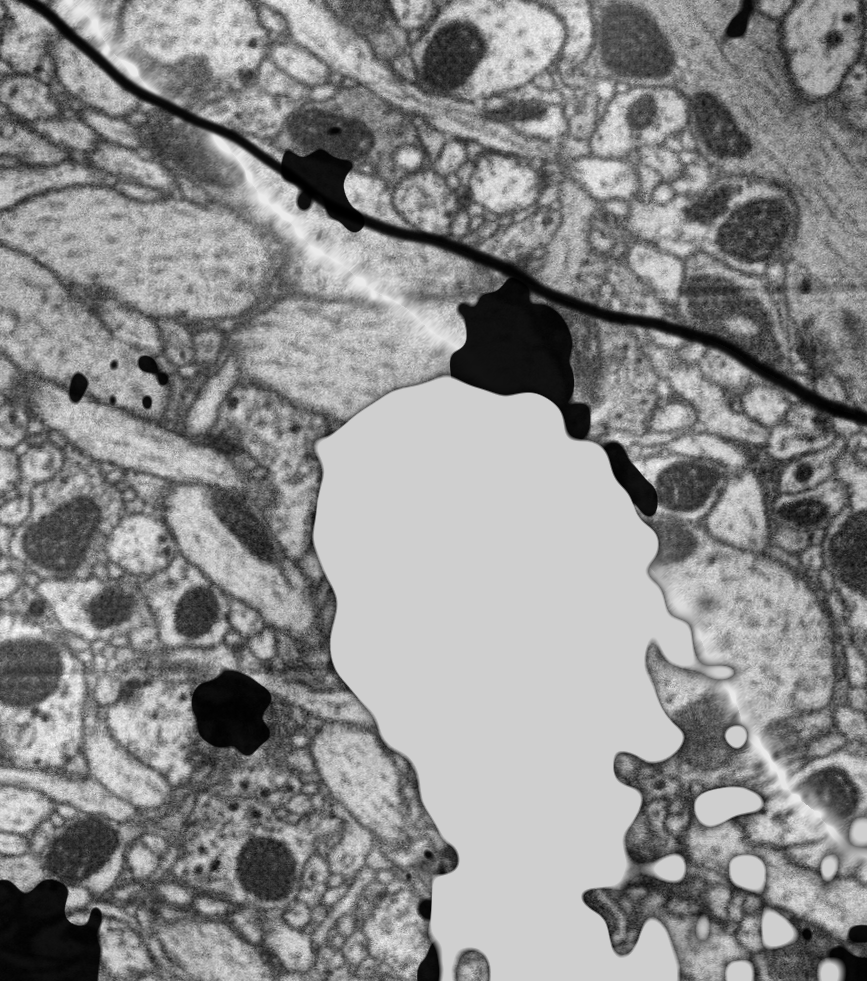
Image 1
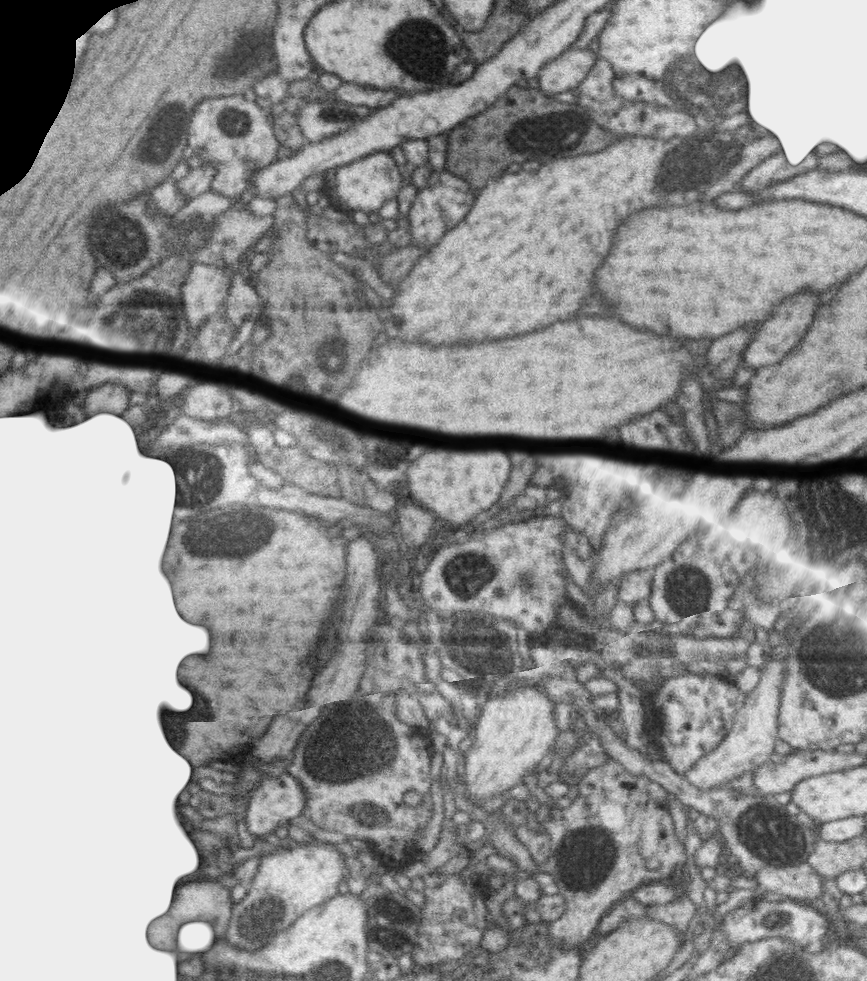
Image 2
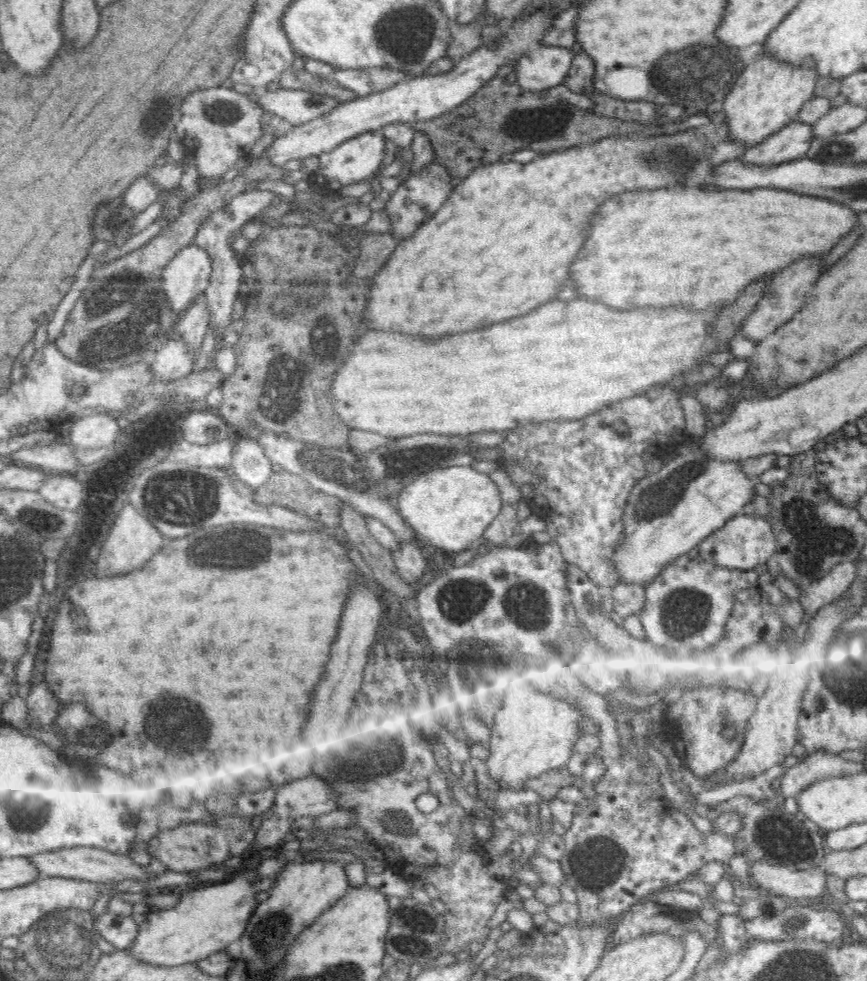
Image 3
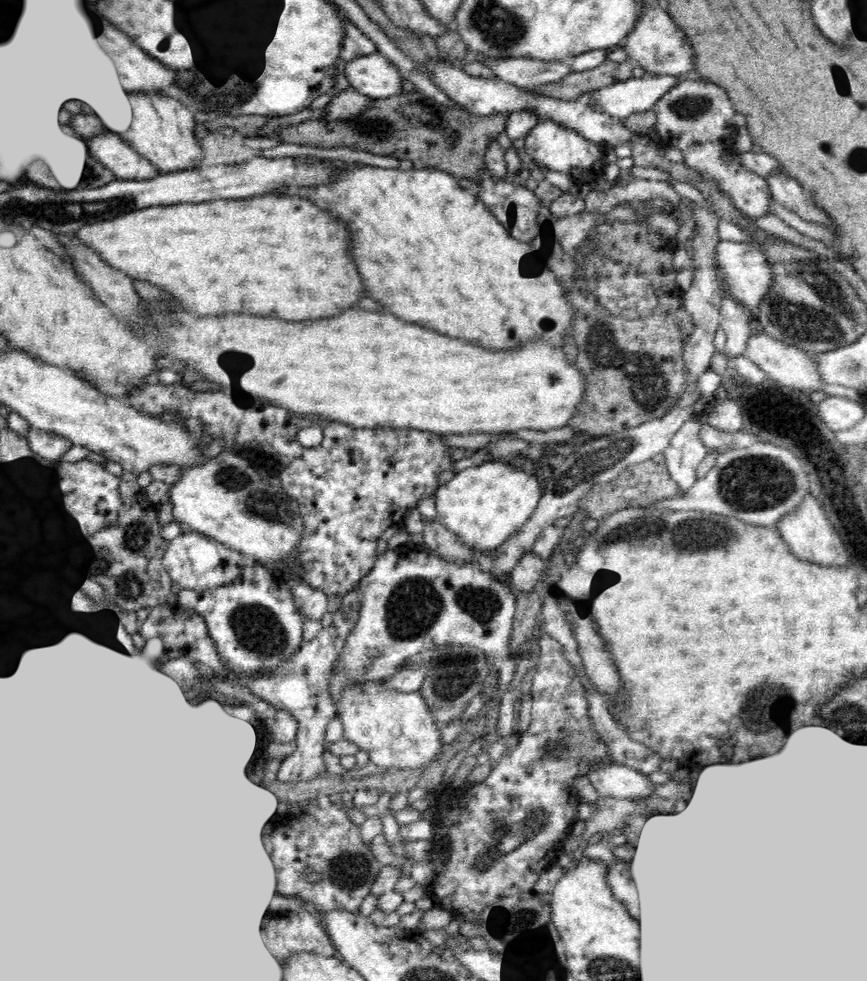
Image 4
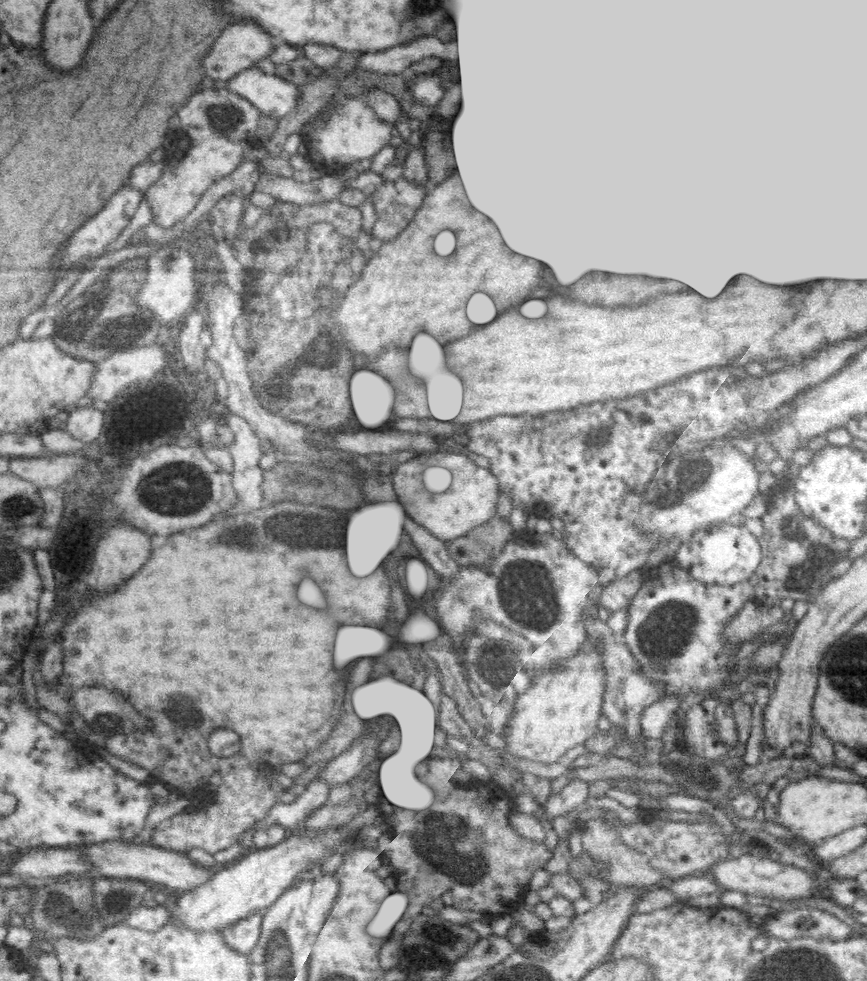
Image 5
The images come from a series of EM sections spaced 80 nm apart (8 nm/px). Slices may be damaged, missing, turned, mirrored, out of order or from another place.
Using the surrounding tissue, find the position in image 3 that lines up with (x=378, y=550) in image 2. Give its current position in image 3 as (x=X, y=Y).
(x=374, y=574)

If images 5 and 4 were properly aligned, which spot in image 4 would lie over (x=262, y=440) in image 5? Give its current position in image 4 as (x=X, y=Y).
(x=669, y=439)

